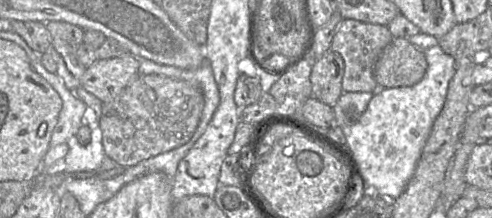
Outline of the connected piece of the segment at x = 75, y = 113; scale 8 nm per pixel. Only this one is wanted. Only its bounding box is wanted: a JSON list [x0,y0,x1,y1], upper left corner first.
[32,62,87,146]

